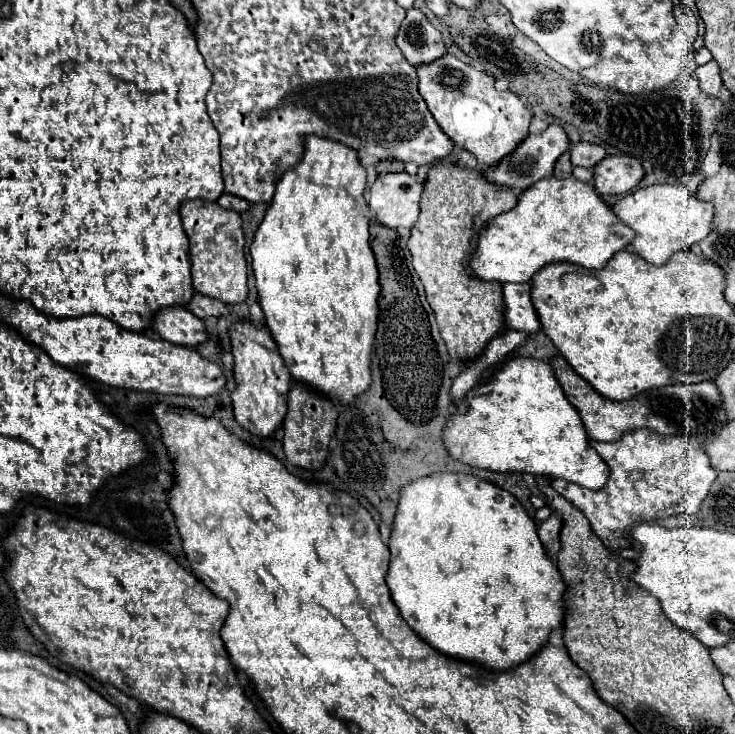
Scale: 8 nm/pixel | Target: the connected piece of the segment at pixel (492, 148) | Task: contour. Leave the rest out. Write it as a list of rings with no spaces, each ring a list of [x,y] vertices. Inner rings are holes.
[[[444,55],[440,61],[420,65],[420,95],[430,113],[454,145],[470,151],[484,169],[490,169],[510,155],[520,141],[530,133],[532,111],[512,91],[496,91],[494,77],[476,71],[454,55]]]

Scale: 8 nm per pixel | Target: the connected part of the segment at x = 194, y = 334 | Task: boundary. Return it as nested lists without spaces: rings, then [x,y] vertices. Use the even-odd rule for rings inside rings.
[[[182,305],[160,309],[156,319],[152,319],[152,329],[156,335],[164,337],[164,341],[172,341],[174,345],[184,347],[196,347],[208,339],[202,319],[192,315]]]

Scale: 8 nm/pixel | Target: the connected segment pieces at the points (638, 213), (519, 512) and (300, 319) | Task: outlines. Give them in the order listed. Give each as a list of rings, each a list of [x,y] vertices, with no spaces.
[[[652,185],[624,195],[614,207],[614,215],[636,235],[634,253],[652,265],[664,265],[674,253],[700,243],[712,229],[714,207],[690,195],[684,185]]]
[[[432,473],[432,475],[426,475],[426,477],[420,477],[416,481],[406,483],[400,489],[400,499],[398,499],[396,515],[394,515],[394,525],[392,525],[388,549],[390,549],[390,563],[388,563],[386,585],[390,589],[390,595],[394,597],[392,601],[400,609],[404,621],[424,641],[428,641],[434,649],[438,649],[444,655],[460,657],[466,661],[476,661],[476,663],[484,665],[486,669],[502,671],[502,669],[508,669],[512,665],[518,665],[518,663],[526,661],[528,657],[532,657],[542,645],[548,643],[548,635],[550,635],[552,627],[558,627],[564,619],[562,595],[566,591],[566,585],[564,585],[556,565],[548,559],[544,545],[538,539],[534,521],[528,517],[526,509],[518,503],[518,499],[512,493],[496,487],[490,481],[484,481],[484,479],[478,479],[474,475],[466,475],[466,473]]]
[[[306,135],[304,137],[304,153],[302,159],[296,163],[292,169],[296,175],[282,175],[274,199],[270,201],[264,219],[260,227],[256,229],[254,241],[250,245],[250,255],[252,255],[252,267],[256,275],[256,287],[258,287],[258,301],[264,309],[266,315],[266,325],[272,331],[274,341],[280,347],[280,355],[284,363],[288,365],[294,381],[304,381],[304,385],[312,385],[312,389],[318,389],[320,393],[328,397],[336,397],[338,401],[352,403],[360,393],[364,393],[370,383],[370,353],[372,353],[372,343],[376,335],[376,323],[378,323],[378,295],[380,295],[380,285],[378,285],[378,269],[376,269],[376,259],[370,249],[370,233],[368,233],[368,223],[370,223],[370,207],[364,201],[364,187],[366,187],[366,169],[360,165],[358,153],[354,149],[348,149],[348,145],[318,137],[318,135]]]

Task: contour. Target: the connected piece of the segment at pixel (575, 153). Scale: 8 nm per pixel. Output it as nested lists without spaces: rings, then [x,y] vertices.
[[[574,143],[570,147],[570,157],[572,157],[572,165],[580,165],[586,169],[592,169],[600,159],[606,157],[606,149],[596,145],[596,143]]]

